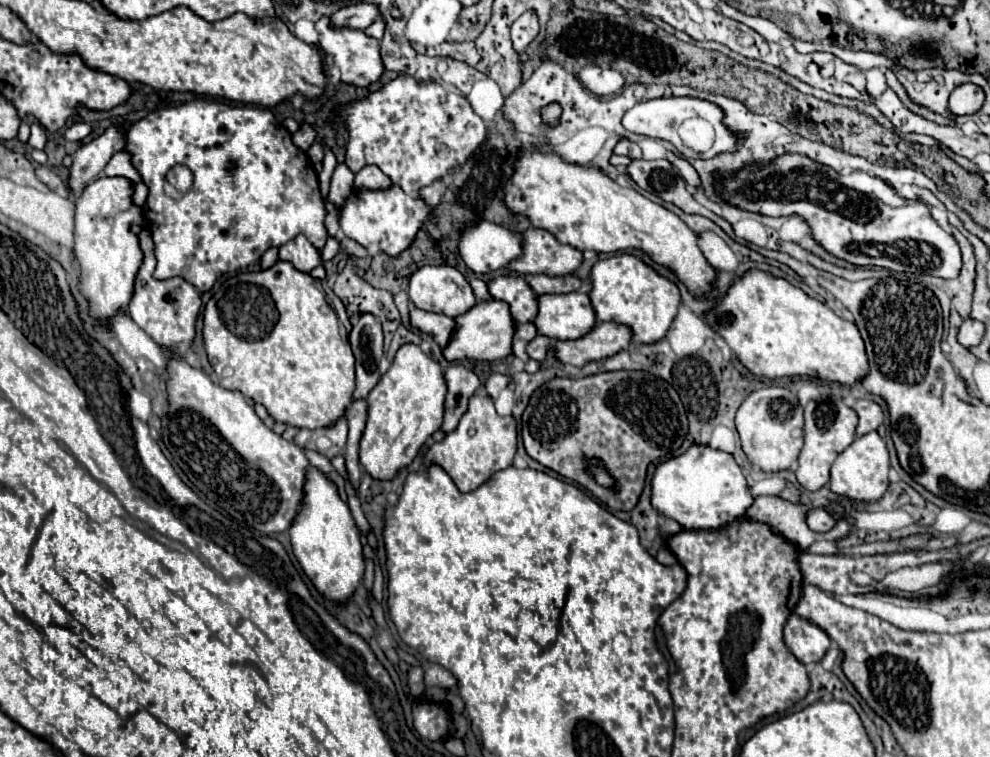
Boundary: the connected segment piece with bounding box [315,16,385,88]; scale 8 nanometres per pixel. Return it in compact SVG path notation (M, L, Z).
M323 16L315 22L315 28L319 32L319 46L327 56L333 56L333 64L341 70L341 80L345 84L353 86L369 86L381 78L385 72L381 54L379 54L379 40L367 36L363 30L353 30L353 28L335 28L331 26L329 16Z

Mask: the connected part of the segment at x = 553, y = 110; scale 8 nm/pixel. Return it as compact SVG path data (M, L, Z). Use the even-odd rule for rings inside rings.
M557 102L547 104L547 106L541 110L541 118L543 118L545 124L557 126L557 124L559 124L559 118L561 118L561 106L559 106Z

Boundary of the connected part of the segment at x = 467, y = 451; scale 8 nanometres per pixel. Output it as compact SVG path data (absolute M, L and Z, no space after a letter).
M473 394L469 398L469 408L461 416L459 426L445 434L441 442L435 442L427 452L429 464L439 464L453 482L459 482L461 492L471 492L479 488L497 470L511 466L517 450L517 422L513 416L499 416L495 412L493 400L489 396Z

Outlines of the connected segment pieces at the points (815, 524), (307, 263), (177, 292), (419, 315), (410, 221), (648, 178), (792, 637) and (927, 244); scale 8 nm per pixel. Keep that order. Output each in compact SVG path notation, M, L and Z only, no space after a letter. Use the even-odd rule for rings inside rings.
M811 508L809 516L807 516L807 524L815 532L829 532L835 526L835 522L829 522L829 518L831 516L823 508Z
M303 234L283 244L279 248L279 258L291 262L301 272L311 272L315 266L323 264L319 250Z
M149 230L139 232L141 250L145 254L145 260L137 272L135 278L135 294L129 304L129 316L135 320L135 324L145 330L161 348L171 350L177 356L185 356L189 344L195 338L195 320L201 308L201 298L195 286L185 282L183 278L171 278L171 280L155 280L153 278L153 240Z
M411 306L411 324L415 328L419 328L421 332L427 332L429 336L433 336L433 340L445 348L449 344L451 332L455 328L455 320L443 314L435 314L435 312L425 312L419 310L415 306Z
M391 186L389 190L355 190L339 214L339 226L349 238L357 240L359 244L369 246L373 242L379 242L383 252L397 256L401 250L409 248L409 242L413 242L417 230L421 228L421 222L429 218L429 210L431 208L421 198L405 194L399 186Z
M633 160L627 168L629 176L647 192L657 194L659 198L663 198L665 202L675 204L677 208L681 208L687 214L701 214L709 220L713 220L715 224L719 224L731 238L737 240L731 224L727 220L723 220L721 216L709 212L707 208L703 208L685 188L685 180L681 176L677 176L673 172L673 164L669 160Z
M791 614L783 628L783 640L795 658L803 664L815 664L823 658L825 650L831 644L831 638L817 624Z
M785 154L785 158L777 158L773 166L751 166L747 170L737 172L735 178L717 180L717 192L725 202L749 212L759 212L765 216L791 216L791 214L803 216L811 226L815 240L833 256L843 258L849 264L883 266L897 272L931 274L939 278L959 276L961 250L957 240L933 220L927 204L919 200L899 198L891 190L891 186L877 176L869 176L863 172L851 172L843 176L837 174L833 168L809 162L809 158L801 158L799 154Z

